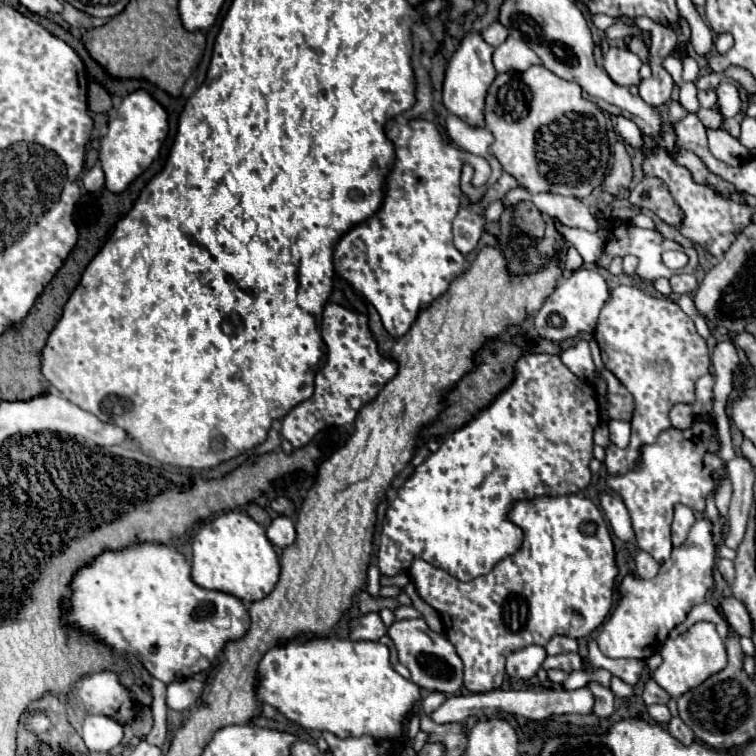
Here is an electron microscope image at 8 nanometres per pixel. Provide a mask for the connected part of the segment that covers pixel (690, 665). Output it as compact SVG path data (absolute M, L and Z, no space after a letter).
M707 621L695 623L689 631L681 633L677 639L667 639L659 653L663 655L663 663L653 673L653 679L661 689L665 689L675 699L679 699L689 689L701 685L707 677L719 673L727 665L725 643L717 635L715 625L707 623Z

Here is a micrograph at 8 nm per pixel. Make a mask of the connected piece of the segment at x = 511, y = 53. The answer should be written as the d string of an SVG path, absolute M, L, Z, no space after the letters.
M507 37L499 47L495 47L493 65L497 73L521 73L539 65L539 57L521 39Z

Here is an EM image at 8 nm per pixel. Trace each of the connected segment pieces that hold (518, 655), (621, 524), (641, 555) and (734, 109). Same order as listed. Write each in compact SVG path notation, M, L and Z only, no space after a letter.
M529 645L521 651L515 651L507 657L507 675L521 681L531 681L545 657L547 653L541 645Z
M601 495L601 507L605 511L605 517L609 519L611 531L621 541L635 541L635 533L631 527L631 517L625 507L625 503L619 499L619 495Z
M637 549L637 553L635 553L635 567L637 567L639 577L643 577L643 579L651 579L659 571L659 563L643 549Z
M723 81L717 87L717 95L719 95L719 111L725 118L733 117L741 110L741 97L735 83Z

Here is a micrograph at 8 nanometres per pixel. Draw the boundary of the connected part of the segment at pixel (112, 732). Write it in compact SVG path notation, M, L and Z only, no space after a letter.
M87 715L81 727L81 737L91 751L109 751L123 739L123 727L103 715Z

